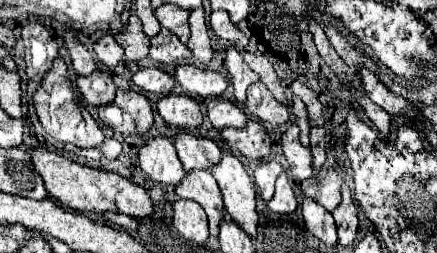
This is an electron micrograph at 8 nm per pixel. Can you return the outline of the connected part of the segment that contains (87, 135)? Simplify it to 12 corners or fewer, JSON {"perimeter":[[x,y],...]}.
{"perimeter":[[62,58],[32,100],[54,140],[100,146],[102,128],[80,104]]}

